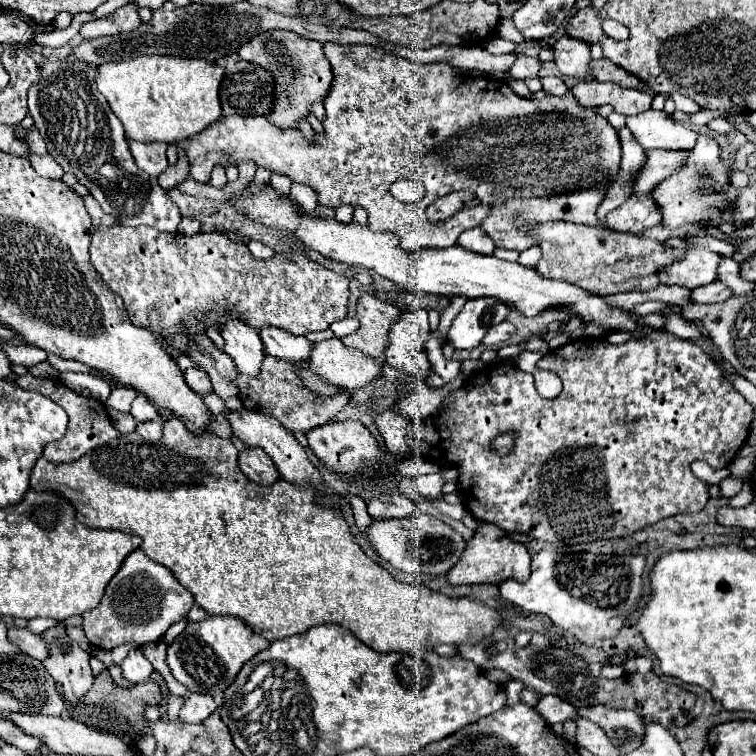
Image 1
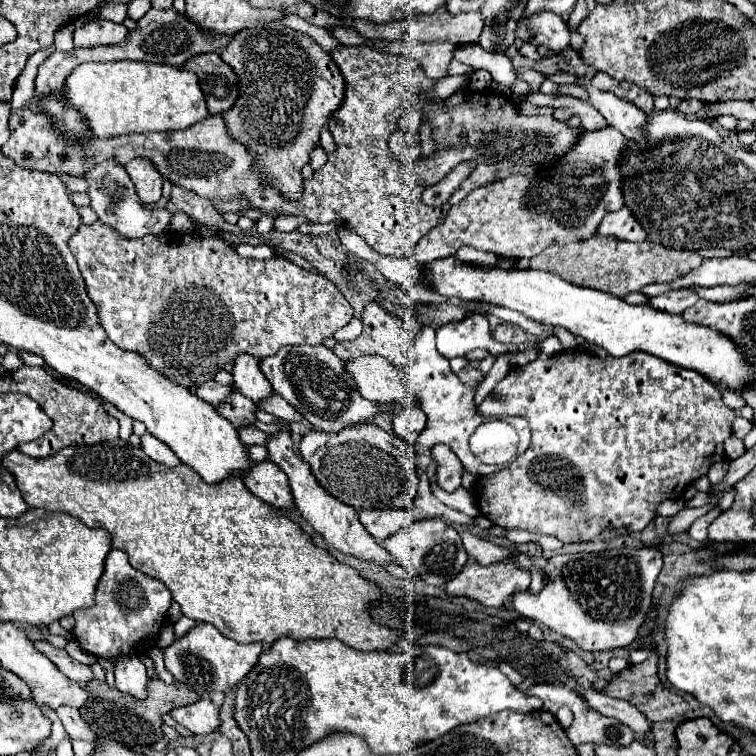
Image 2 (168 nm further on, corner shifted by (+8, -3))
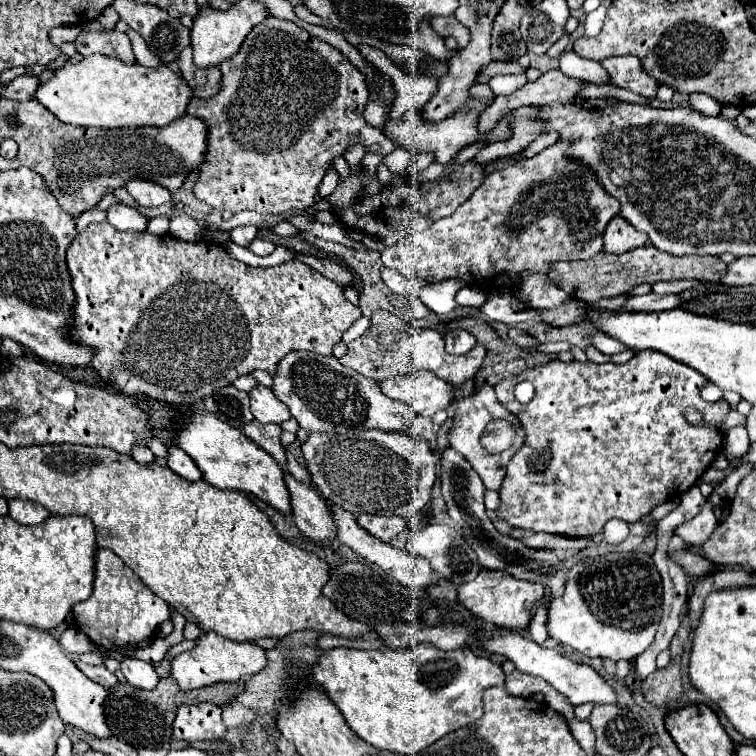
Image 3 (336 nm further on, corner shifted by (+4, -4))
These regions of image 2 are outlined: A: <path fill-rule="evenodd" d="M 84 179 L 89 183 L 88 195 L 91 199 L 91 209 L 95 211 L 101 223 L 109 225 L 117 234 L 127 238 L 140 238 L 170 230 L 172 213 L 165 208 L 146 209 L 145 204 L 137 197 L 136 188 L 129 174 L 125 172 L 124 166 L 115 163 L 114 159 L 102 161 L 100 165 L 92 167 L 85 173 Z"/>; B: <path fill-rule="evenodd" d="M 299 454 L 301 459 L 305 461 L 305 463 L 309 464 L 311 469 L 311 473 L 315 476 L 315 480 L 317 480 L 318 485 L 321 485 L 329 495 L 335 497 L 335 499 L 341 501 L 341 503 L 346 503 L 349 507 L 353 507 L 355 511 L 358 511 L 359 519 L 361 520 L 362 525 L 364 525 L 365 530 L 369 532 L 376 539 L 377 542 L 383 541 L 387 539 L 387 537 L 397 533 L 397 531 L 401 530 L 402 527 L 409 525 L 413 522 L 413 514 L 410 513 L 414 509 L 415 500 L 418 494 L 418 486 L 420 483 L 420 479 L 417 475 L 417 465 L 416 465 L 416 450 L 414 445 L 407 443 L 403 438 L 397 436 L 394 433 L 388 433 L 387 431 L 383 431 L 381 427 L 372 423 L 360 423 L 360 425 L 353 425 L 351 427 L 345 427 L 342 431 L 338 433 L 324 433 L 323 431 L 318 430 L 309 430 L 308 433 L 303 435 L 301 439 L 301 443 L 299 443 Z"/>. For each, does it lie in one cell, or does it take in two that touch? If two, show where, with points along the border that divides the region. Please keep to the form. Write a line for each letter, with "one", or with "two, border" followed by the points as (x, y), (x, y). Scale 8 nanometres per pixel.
A: one
B: two, border (358, 512), (363, 508), (405, 508), (409, 512)

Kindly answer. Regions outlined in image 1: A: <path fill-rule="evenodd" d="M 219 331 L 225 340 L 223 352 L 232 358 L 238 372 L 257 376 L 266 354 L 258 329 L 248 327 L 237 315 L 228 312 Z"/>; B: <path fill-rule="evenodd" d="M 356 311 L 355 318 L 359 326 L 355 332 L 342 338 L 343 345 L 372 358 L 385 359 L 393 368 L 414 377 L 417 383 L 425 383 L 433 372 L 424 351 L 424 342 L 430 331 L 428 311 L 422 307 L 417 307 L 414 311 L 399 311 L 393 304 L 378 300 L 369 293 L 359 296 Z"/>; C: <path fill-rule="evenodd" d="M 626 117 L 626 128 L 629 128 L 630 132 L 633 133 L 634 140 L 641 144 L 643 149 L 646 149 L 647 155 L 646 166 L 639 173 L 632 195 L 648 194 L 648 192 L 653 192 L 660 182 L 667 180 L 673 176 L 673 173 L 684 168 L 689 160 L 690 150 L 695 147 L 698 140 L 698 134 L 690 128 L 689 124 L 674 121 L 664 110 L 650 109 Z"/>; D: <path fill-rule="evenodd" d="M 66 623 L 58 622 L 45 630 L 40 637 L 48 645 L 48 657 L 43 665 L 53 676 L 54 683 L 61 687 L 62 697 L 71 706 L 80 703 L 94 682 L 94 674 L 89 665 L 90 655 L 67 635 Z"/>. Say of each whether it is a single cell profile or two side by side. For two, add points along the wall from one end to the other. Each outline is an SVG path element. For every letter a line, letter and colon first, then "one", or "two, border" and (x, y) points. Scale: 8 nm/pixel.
A: one
B: two, border (400, 311), (399, 315), (388, 326), (386, 345), (383, 349), (384, 358)
C: two, border (646, 149), (687, 149), (689, 151)
D: one

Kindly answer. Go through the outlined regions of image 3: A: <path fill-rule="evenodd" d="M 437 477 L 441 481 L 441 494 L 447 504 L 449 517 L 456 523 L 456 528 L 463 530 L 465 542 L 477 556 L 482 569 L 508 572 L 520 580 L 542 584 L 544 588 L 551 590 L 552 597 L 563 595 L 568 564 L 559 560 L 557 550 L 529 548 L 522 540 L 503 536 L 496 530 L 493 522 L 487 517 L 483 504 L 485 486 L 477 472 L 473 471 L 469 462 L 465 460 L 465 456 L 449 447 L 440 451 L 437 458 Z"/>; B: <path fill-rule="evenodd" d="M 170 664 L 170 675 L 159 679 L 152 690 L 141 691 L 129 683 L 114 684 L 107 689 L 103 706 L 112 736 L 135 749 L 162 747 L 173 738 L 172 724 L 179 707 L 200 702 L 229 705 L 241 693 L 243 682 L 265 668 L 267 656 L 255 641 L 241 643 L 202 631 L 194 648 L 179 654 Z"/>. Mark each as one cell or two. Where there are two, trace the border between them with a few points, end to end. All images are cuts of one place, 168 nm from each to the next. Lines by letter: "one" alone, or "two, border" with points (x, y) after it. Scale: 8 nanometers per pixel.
A: one
B: two, border (169, 675), (184, 690), (203, 687), (217, 682), (242, 683)

